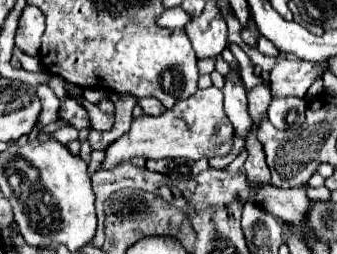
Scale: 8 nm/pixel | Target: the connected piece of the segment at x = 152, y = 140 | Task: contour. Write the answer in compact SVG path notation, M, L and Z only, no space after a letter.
M217 87L209 89L197 89L197 93L185 101L177 101L173 105L175 109L165 111L159 117L141 115L135 117L131 123L131 129L113 141L105 149L105 159L101 161L99 169L113 169L123 161L131 161L133 157L143 159L211 159L215 155L227 155L233 145L233 125L229 125L229 117L225 117L223 111L223 93Z

